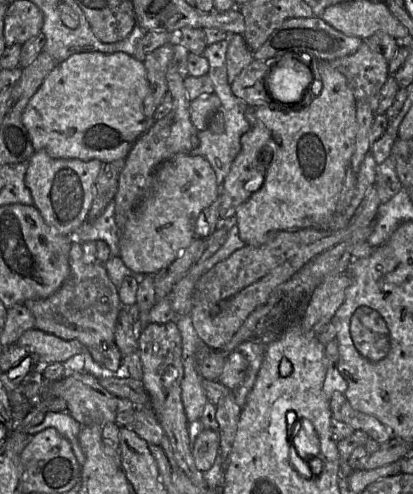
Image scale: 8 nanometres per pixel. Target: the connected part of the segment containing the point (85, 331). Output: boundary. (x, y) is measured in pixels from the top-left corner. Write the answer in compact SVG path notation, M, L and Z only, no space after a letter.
M74 237L69 265L70 275L56 292L47 298L27 300L23 305L34 315L36 329L64 340L78 340L103 366L105 350L114 343L118 315L124 305L103 263L85 263L81 243Z

